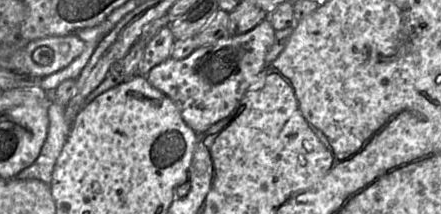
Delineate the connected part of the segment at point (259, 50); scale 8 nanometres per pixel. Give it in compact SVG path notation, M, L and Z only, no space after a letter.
M269 18L250 31L224 36L214 44L202 46L182 60L169 57L150 70L146 78L178 107L184 122L197 134L228 117L246 92L267 68L266 55L273 45L275 30Z

